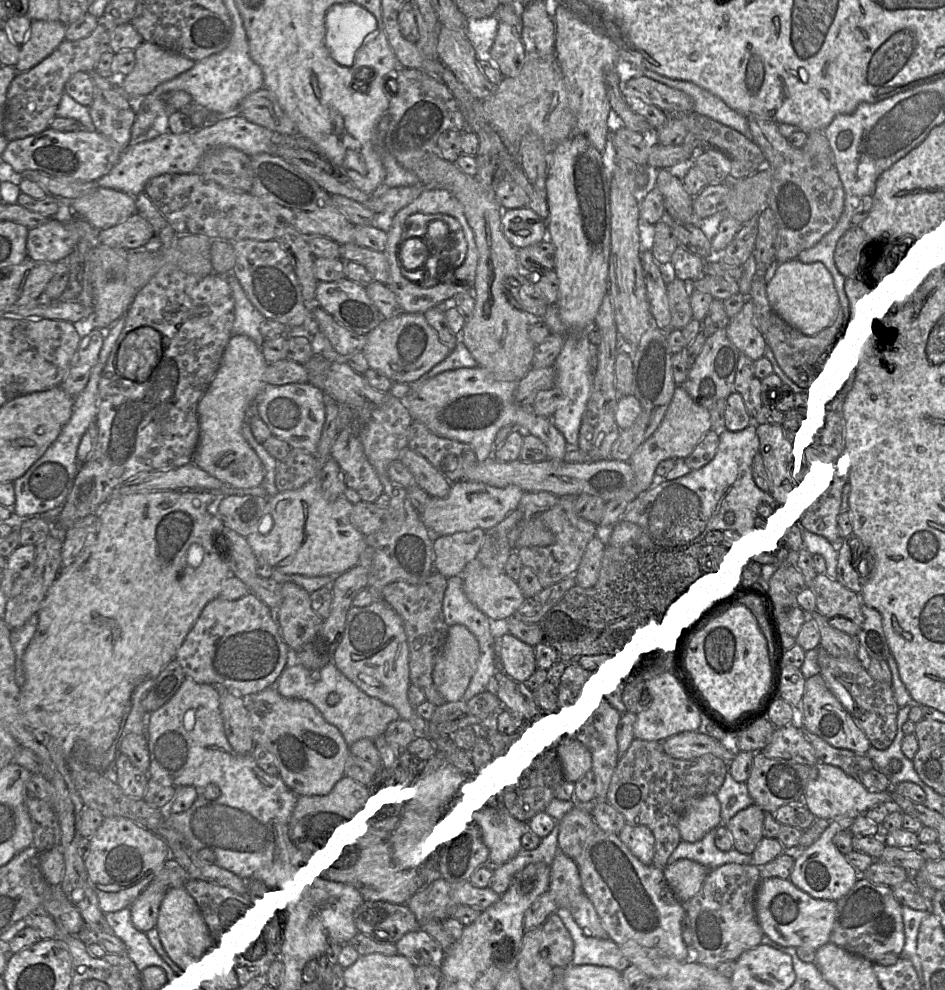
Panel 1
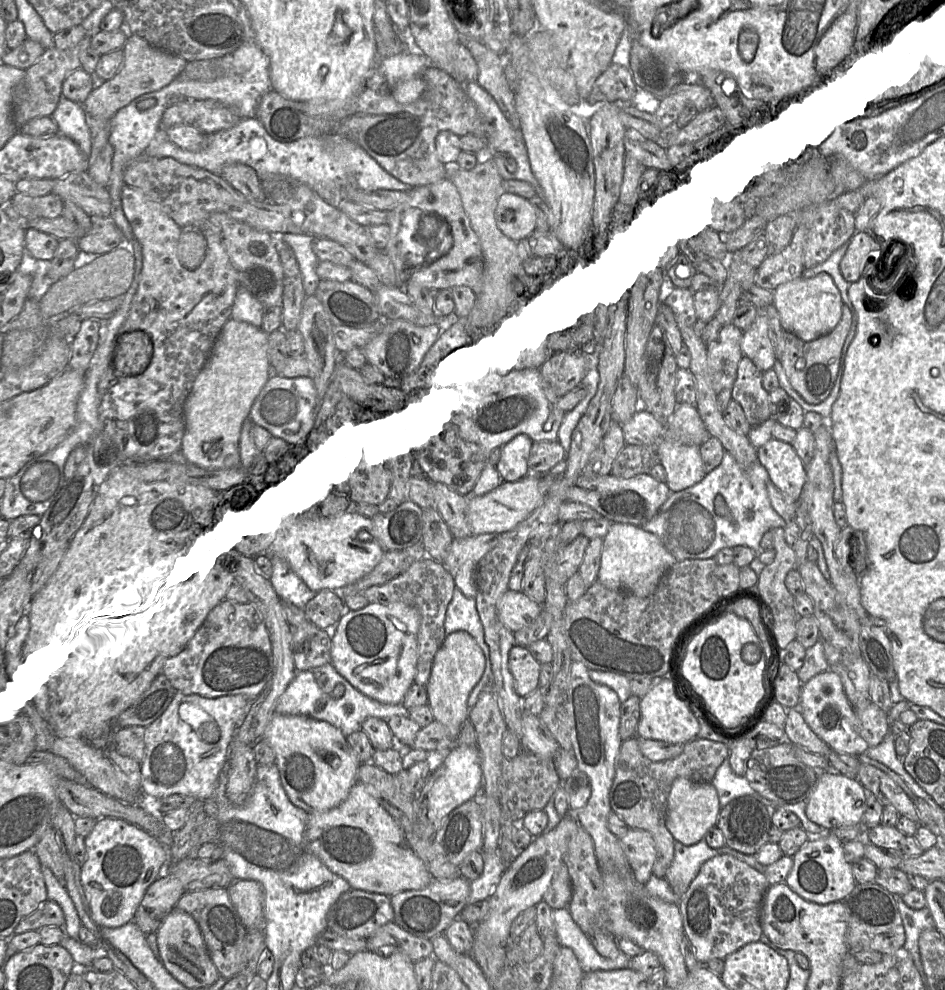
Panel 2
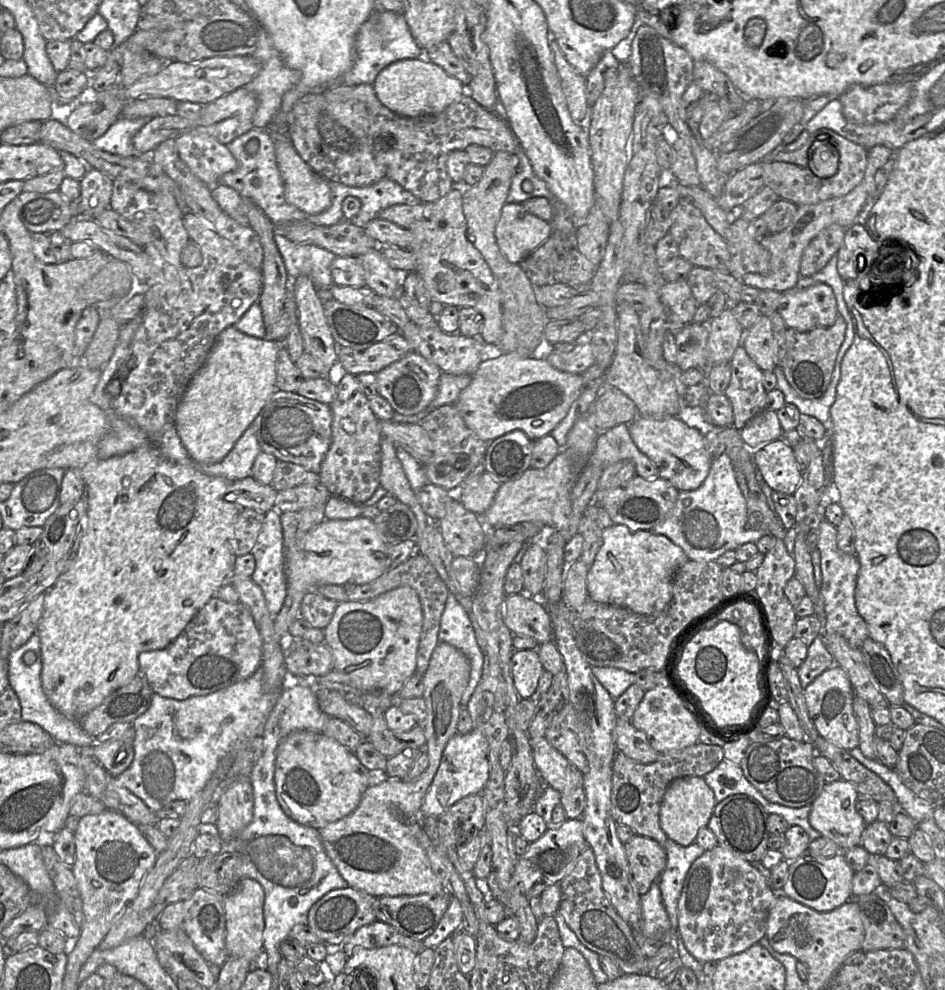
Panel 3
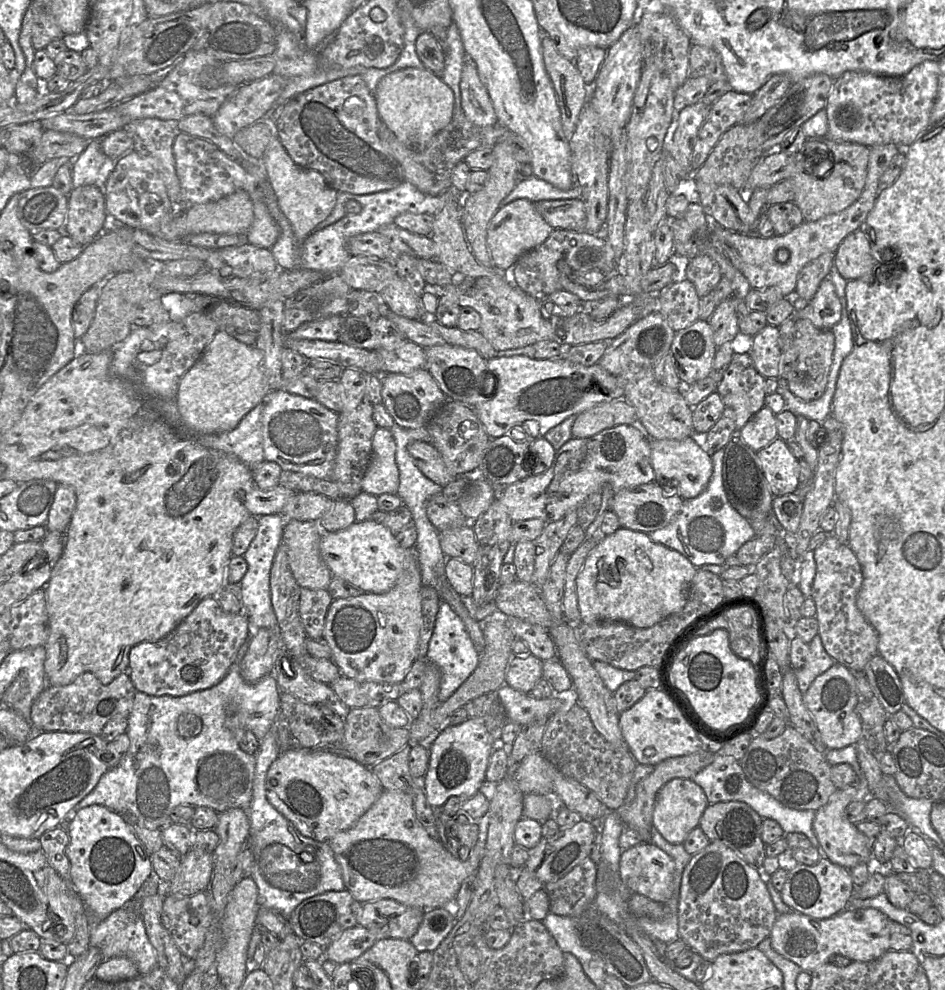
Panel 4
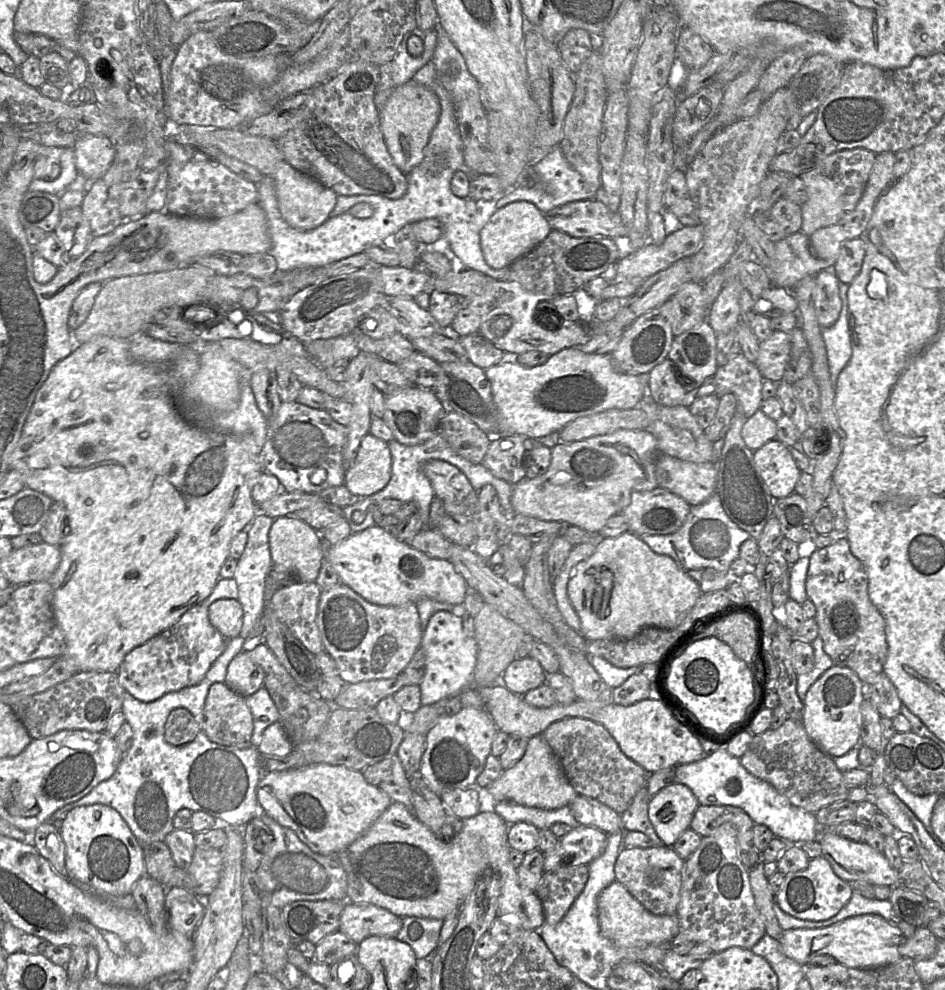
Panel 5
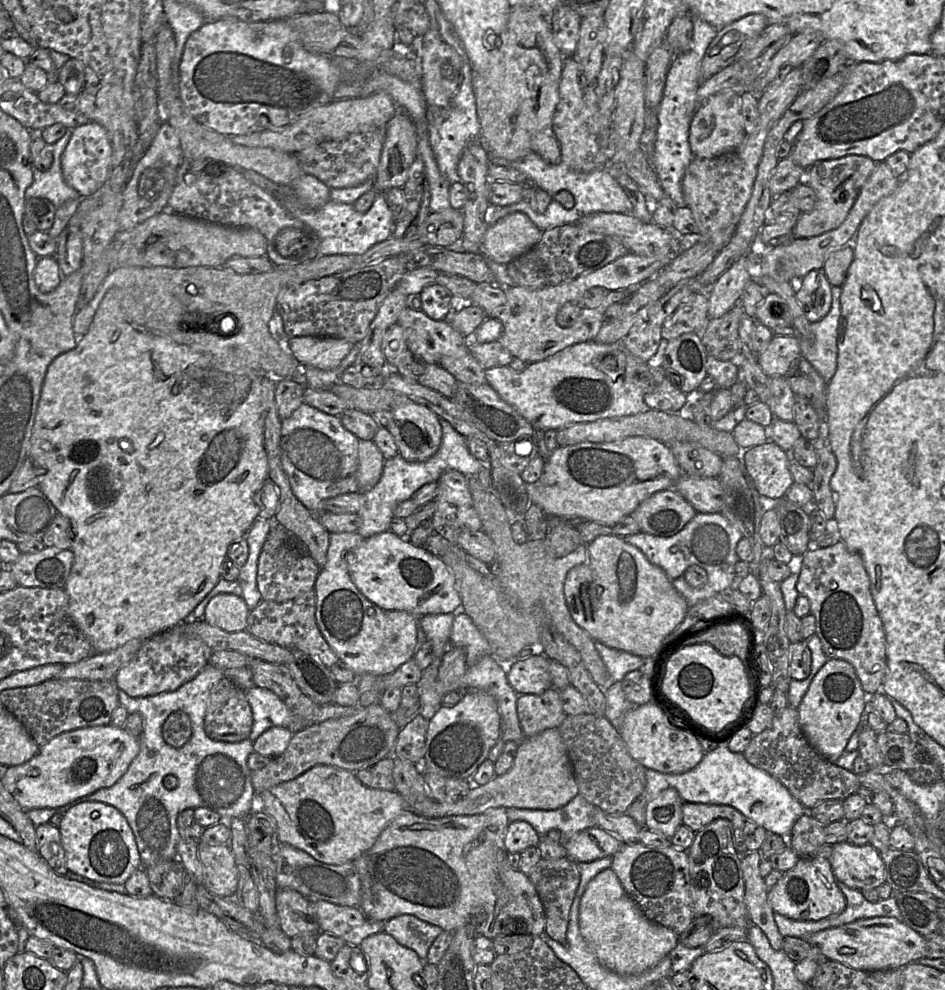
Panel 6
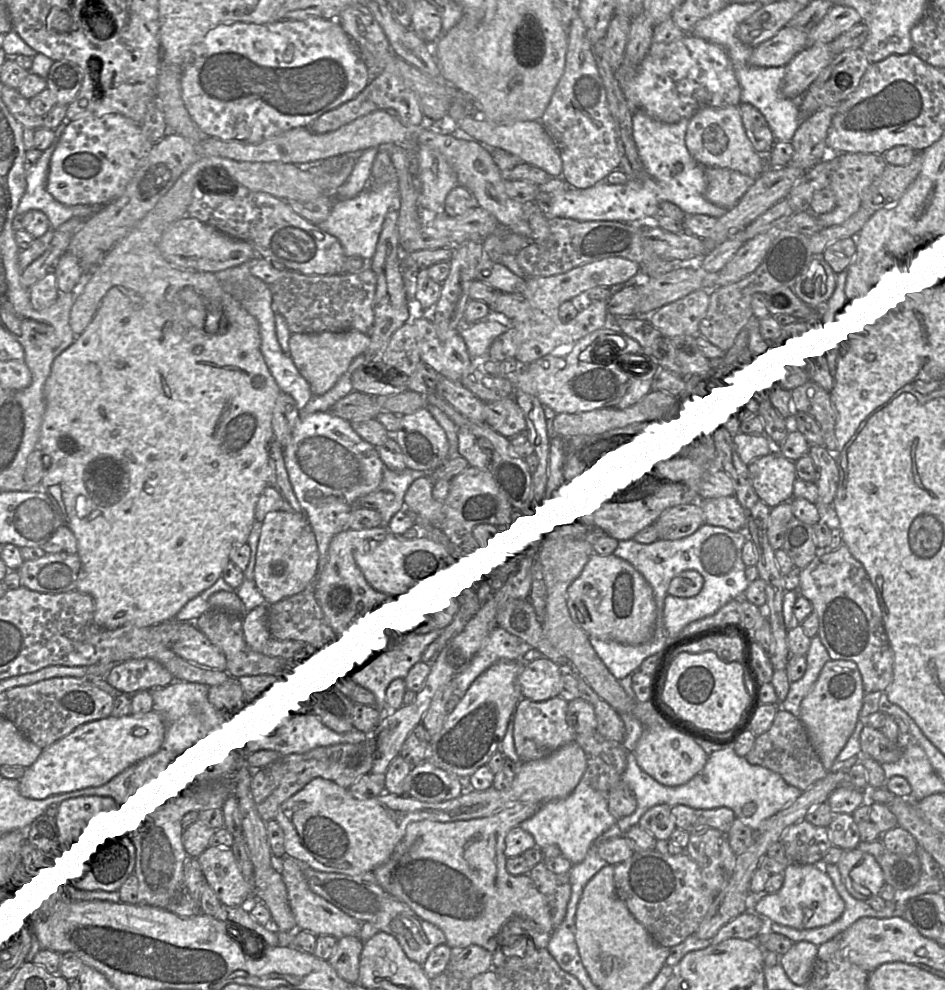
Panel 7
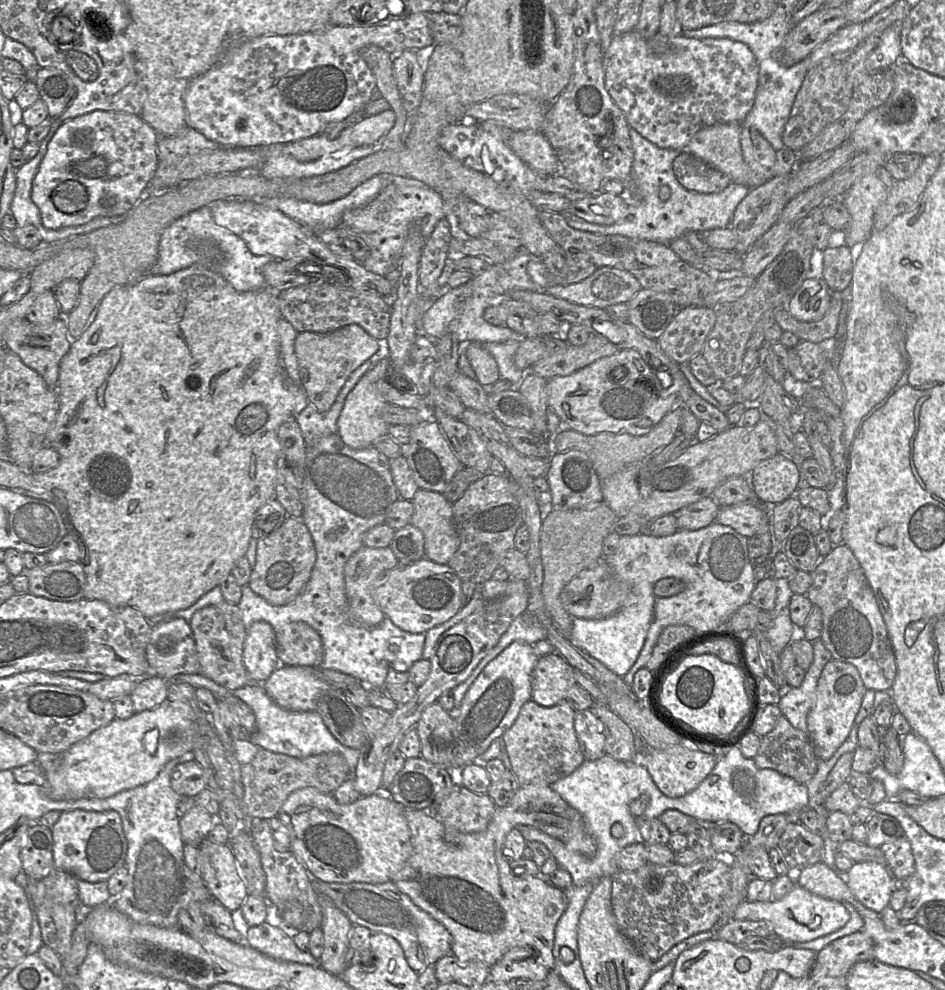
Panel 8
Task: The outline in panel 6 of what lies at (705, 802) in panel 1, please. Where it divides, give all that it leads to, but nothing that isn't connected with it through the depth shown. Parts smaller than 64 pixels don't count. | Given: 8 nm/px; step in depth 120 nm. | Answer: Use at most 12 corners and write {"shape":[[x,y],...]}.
{"shape":[[675,788],[646,805],[645,827],[671,839],[682,825]]}

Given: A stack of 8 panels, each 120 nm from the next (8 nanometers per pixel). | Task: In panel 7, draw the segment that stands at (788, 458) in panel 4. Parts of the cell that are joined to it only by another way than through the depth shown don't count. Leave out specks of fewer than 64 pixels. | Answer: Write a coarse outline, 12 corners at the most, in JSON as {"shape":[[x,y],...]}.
{"shape":[[779,449],[752,461],[769,507],[791,501],[796,468]]}

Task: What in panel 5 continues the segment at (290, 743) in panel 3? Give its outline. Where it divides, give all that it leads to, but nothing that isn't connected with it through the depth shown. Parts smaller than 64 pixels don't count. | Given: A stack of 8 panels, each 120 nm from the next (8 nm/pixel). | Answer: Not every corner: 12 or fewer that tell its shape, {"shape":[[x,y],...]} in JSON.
{"shape":[[362,771],[263,773],[259,811],[339,853],[391,805]]}

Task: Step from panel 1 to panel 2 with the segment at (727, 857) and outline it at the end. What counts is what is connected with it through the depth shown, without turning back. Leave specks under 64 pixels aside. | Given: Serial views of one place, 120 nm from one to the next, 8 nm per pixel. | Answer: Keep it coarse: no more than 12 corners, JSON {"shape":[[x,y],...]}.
{"shape":[[704,838],[691,846],[675,840],[665,879],[679,904],[707,860],[732,855],[765,873],[754,855],[727,846],[710,848]]}

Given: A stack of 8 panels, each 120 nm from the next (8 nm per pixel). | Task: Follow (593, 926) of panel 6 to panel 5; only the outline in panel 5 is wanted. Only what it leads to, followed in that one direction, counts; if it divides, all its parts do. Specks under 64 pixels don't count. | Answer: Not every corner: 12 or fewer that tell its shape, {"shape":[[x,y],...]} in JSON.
{"shape":[[617,880],[598,896],[618,947],[671,943],[676,914],[652,914]]}

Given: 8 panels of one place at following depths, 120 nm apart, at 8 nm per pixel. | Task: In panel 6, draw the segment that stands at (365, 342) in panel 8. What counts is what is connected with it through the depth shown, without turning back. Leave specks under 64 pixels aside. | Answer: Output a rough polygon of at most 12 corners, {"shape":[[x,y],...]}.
{"shape":[[336,337],[289,338],[304,366],[332,370],[353,344]]}

